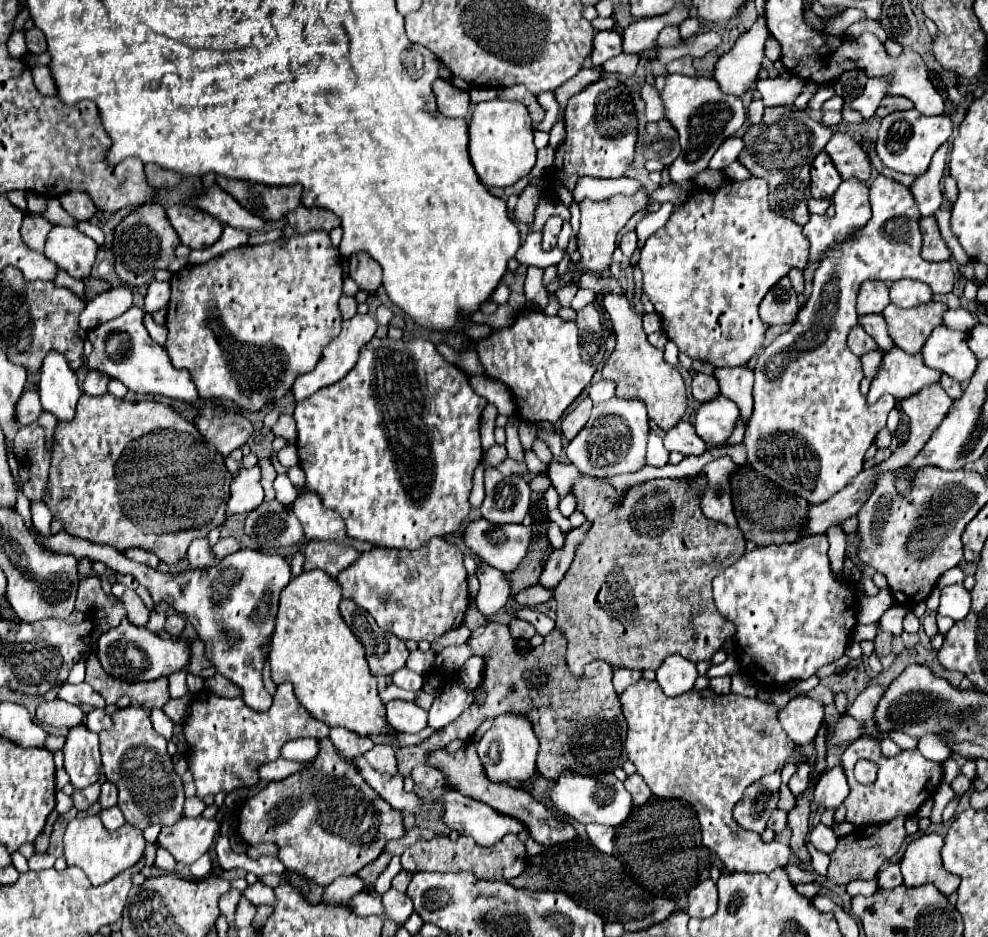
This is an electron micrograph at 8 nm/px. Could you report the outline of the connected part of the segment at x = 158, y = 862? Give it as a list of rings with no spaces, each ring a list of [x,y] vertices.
[[[157,848],[157,854],[155,854],[155,866],[167,870],[167,872],[173,872],[177,868],[177,862],[173,860],[173,856],[165,850],[165,848]]]

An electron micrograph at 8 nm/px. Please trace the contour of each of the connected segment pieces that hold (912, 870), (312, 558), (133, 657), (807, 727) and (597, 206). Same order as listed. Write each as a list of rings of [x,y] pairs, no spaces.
[[[923,834],[917,840],[913,840],[901,858],[903,884],[921,886],[931,882],[945,896],[953,894],[961,880],[959,876],[949,874],[943,868],[941,848],[943,848],[943,838],[939,834]]]
[[[309,542],[305,546],[305,570],[323,570],[329,576],[337,578],[337,574],[349,568],[359,558],[359,552],[345,544],[319,544]]]
[[[123,618],[117,628],[99,636],[97,658],[111,678],[123,682],[149,682],[185,668],[189,660],[189,644],[185,640],[163,640],[147,628],[137,628]]]
[[[797,696],[779,712],[779,722],[797,746],[811,744],[823,722],[823,704],[809,696]]]
[[[637,192],[635,196],[617,196],[611,198],[609,202],[591,202],[585,200],[579,204],[581,208],[581,230],[579,230],[579,252],[581,252],[581,266],[579,272],[591,270],[595,272],[599,278],[611,278],[609,266],[613,262],[613,252],[617,248],[617,234],[621,232],[621,228],[627,224],[627,220],[643,210],[647,204],[647,194],[645,192]]]

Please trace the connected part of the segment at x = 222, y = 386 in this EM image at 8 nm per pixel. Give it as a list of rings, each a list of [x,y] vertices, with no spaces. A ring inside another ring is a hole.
[[[313,230],[305,236],[291,234],[285,246],[279,246],[279,242],[241,246],[205,264],[187,264],[171,278],[165,350],[175,368],[189,370],[199,396],[205,402],[231,400],[245,412],[259,412],[267,402],[283,398],[299,374],[311,372],[319,362],[323,348],[339,336],[343,322],[339,316],[339,298],[343,296],[341,286],[341,254],[333,248],[329,232],[323,230]]]

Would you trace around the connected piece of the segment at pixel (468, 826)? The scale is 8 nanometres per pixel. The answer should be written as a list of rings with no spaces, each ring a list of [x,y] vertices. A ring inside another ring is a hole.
[[[449,790],[439,802],[443,822],[463,836],[471,836],[479,846],[497,844],[505,834],[527,832],[519,820],[493,810],[491,806],[471,800],[455,790]]]

